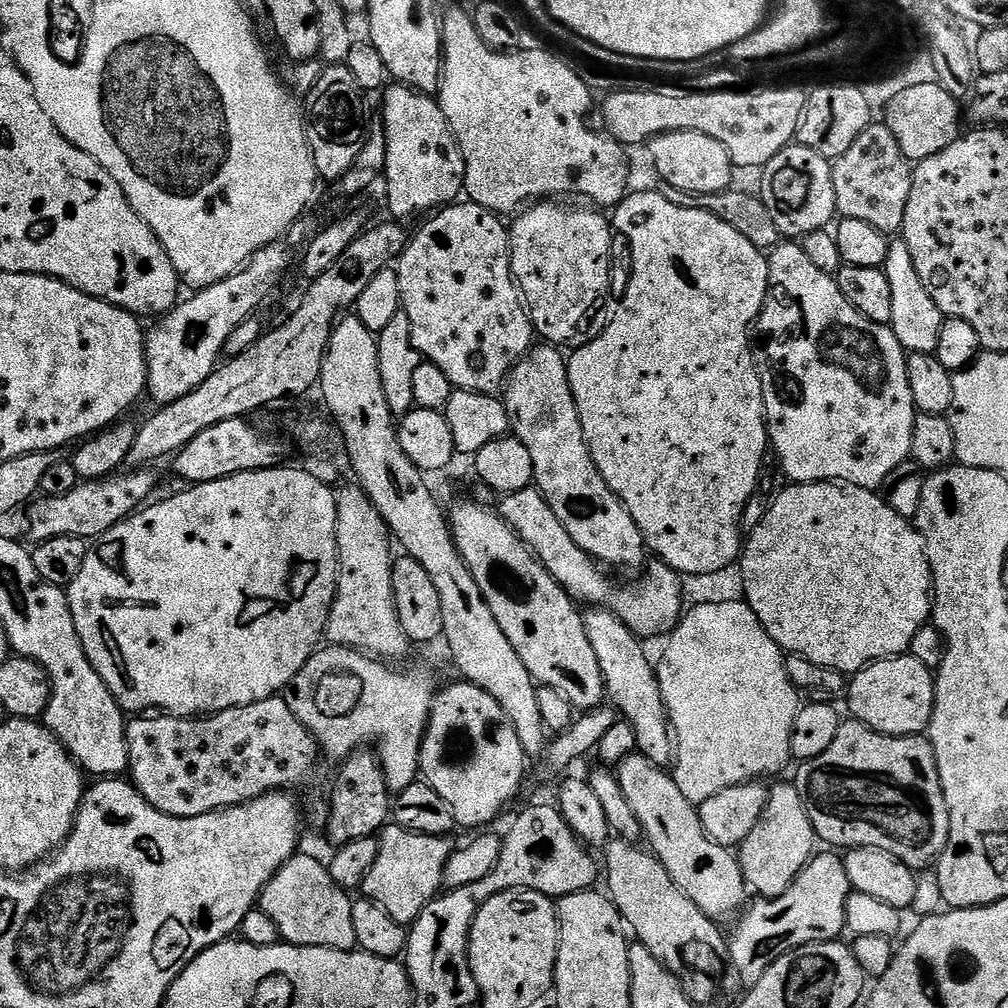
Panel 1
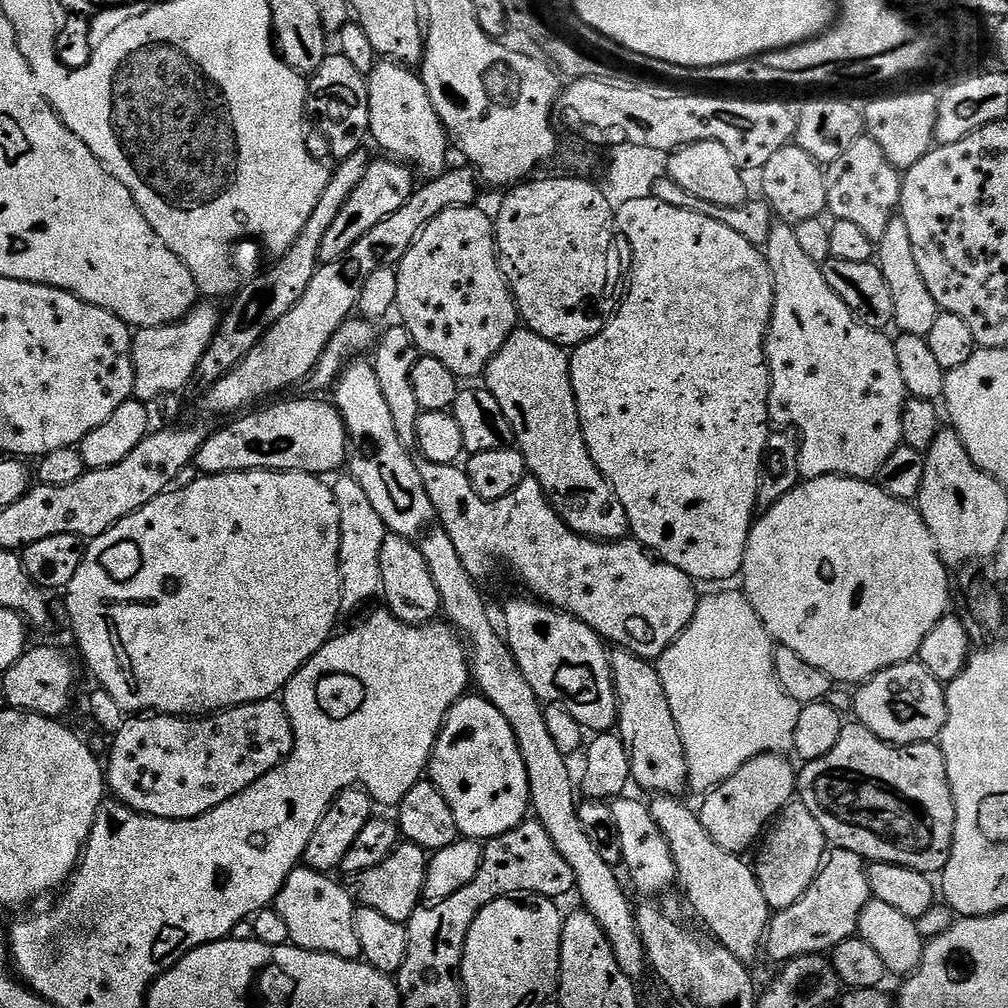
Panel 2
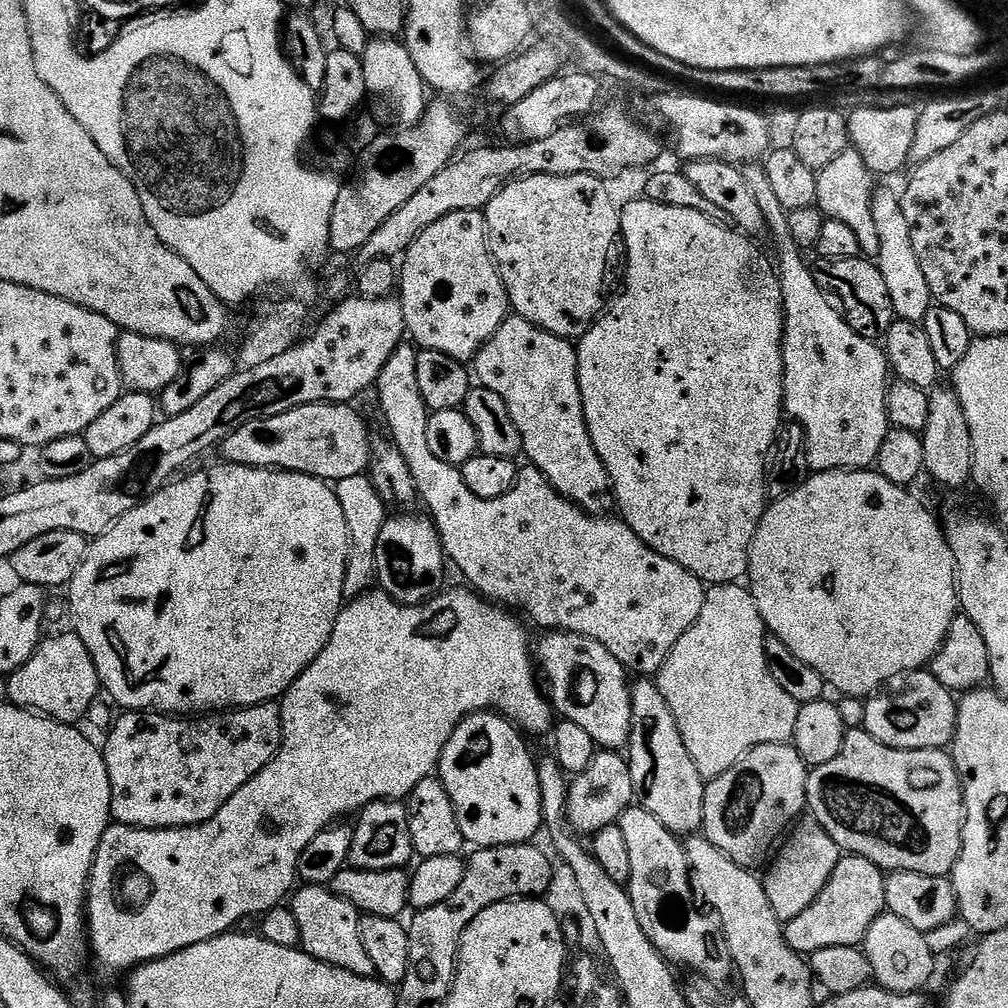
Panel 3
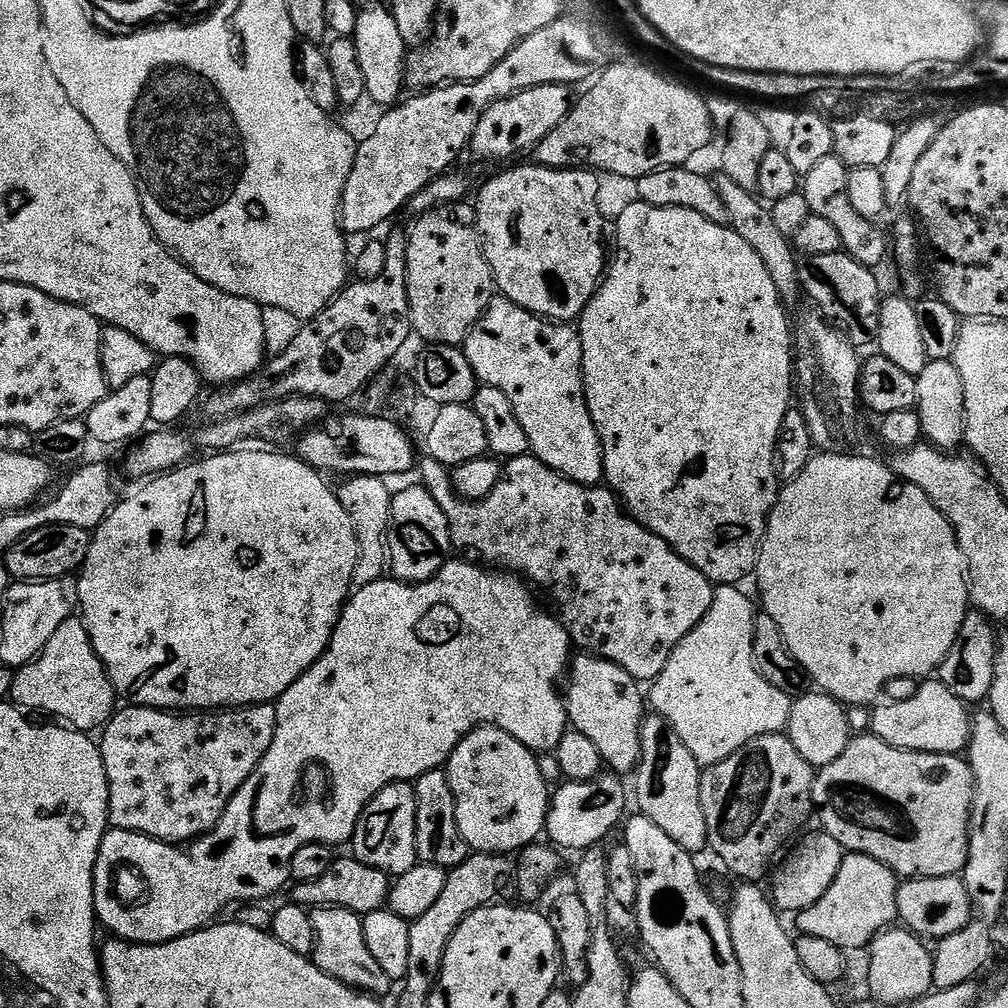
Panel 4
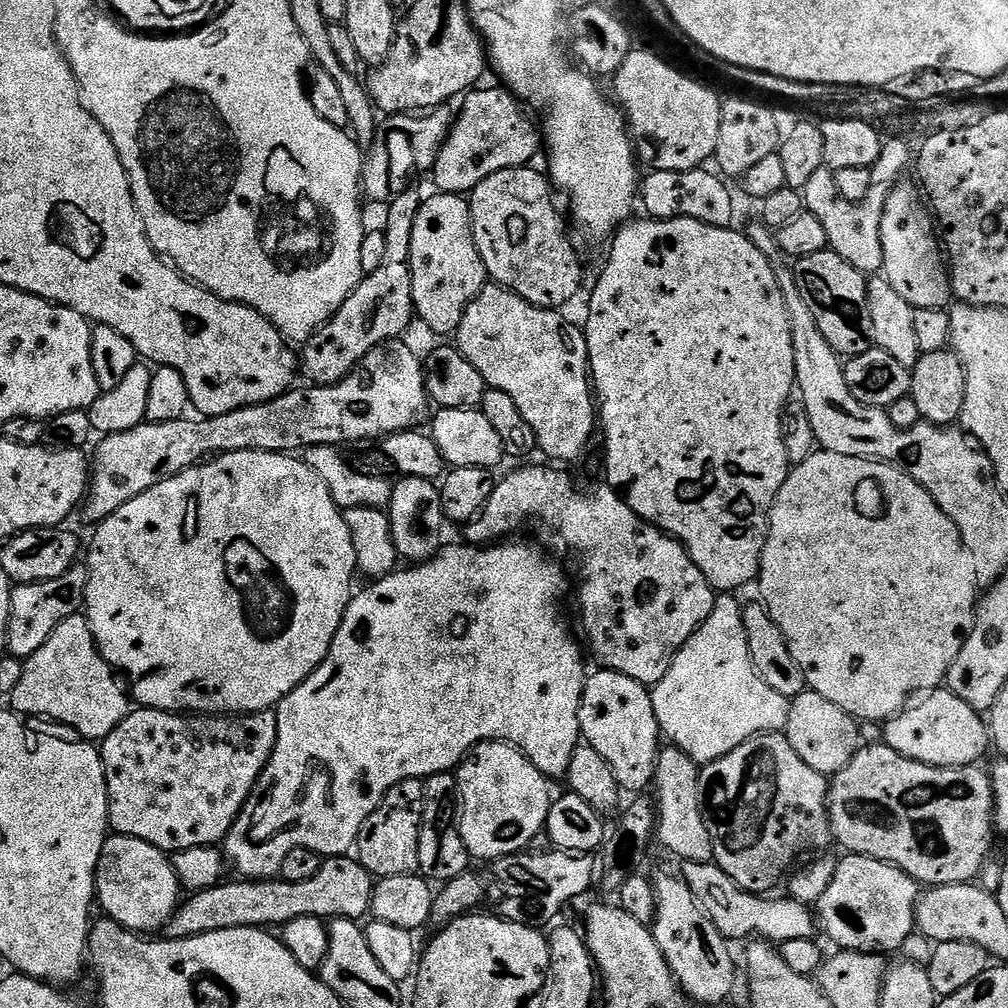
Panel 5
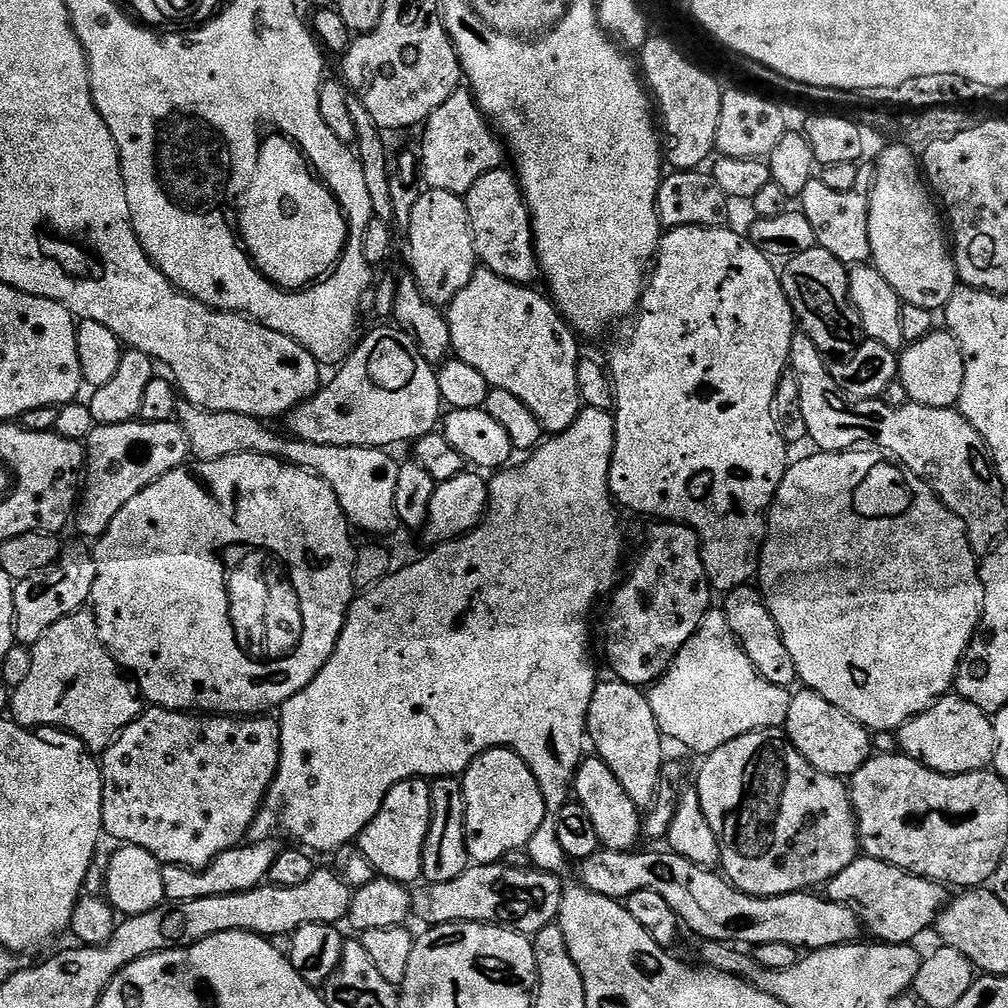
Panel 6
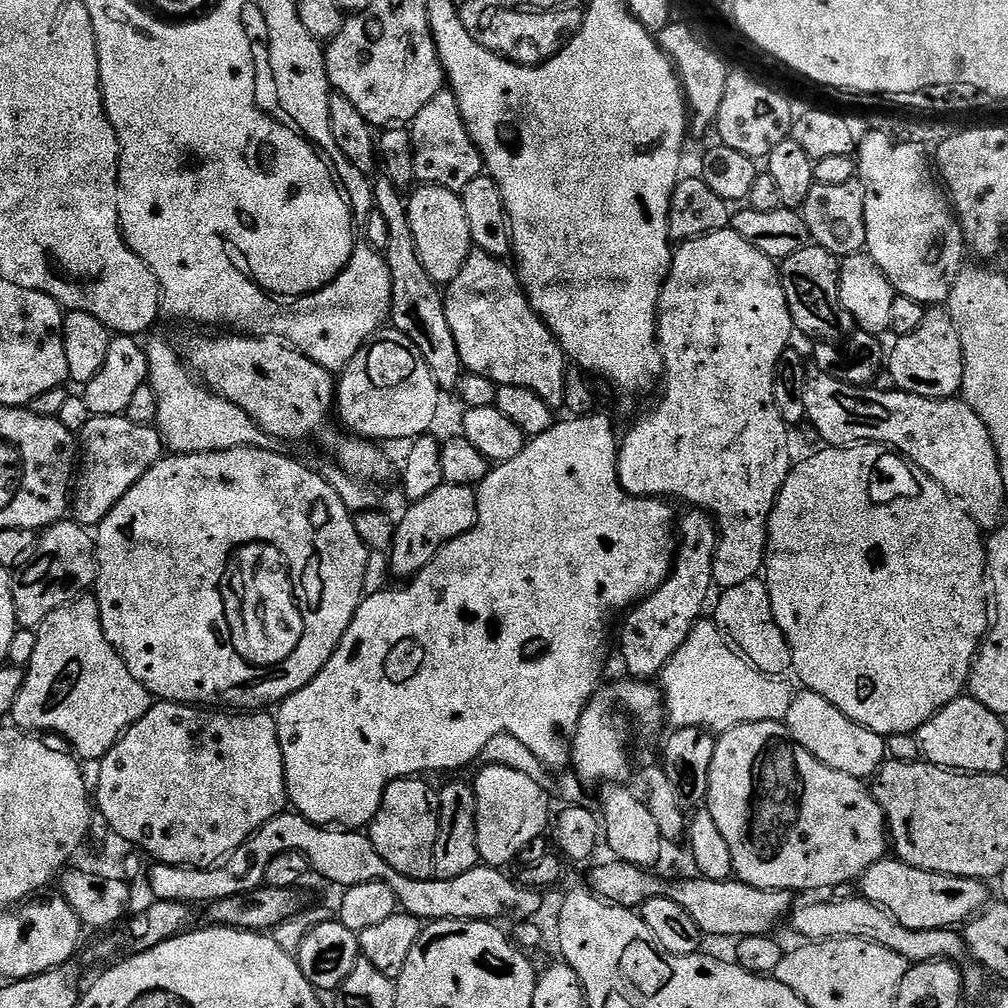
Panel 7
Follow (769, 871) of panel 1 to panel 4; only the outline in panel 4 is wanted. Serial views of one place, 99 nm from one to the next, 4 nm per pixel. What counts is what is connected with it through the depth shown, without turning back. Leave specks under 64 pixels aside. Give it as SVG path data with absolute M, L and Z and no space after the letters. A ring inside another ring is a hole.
M817 830L813 836L806 837L792 853L790 852L783 857L784 865L775 869L776 877L775 872L771 877L773 880L770 899L781 913L799 914L818 903L826 894L826 890L834 886L834 878L838 878L838 870L842 870L846 853L844 847L829 832L823 830Z

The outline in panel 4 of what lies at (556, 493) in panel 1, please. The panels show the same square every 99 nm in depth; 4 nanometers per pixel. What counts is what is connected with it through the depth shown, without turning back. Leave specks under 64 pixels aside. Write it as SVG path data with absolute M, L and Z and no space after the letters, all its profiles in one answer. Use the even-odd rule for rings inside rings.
M493 295L490 306L479 322L470 330L462 350L474 370L477 381L483 386L494 386L510 398L522 430L526 430L531 455L579 484L596 486L604 480L604 452L600 448L600 435L590 418L584 397L584 355L579 331L571 323L553 322L535 316L522 306L510 302L502 295Z

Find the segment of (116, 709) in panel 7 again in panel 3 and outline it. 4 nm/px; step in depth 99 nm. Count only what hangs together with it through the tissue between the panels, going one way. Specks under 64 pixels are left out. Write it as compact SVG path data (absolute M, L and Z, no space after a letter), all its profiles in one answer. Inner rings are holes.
M68 630L61 636L50 636L41 639L39 646L36 647L36 653L19 670L7 677L8 698L18 708L35 710L37 713L60 721L61 724L75 725L80 722L76 720L82 719L87 714L88 707L96 700L96 695L101 695L100 676L96 673L96 667L90 658L90 650L86 650L82 638L76 635L75 631Z

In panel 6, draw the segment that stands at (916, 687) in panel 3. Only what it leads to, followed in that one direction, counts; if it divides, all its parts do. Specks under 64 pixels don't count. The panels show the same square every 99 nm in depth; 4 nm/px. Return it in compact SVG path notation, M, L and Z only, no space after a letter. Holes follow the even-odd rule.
M958 695L942 696L925 712L900 727L898 748L911 760L917 760L922 766L942 774L953 776L985 771L991 765L996 749L992 716L978 710L974 702L966 702Z

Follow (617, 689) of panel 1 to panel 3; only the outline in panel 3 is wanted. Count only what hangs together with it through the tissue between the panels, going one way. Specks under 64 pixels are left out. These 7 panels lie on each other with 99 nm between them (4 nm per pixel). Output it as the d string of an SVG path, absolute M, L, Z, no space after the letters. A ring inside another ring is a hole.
M640 678L631 685L632 689L632 733L626 745L626 759L632 785L636 791L635 799L639 807L650 810L662 826L677 834L696 834L704 826L704 789L706 781L698 774L698 766L694 766L694 758L690 758L690 750L686 750L686 742L682 742L682 734L678 730L678 722L660 692L660 685L655 679Z

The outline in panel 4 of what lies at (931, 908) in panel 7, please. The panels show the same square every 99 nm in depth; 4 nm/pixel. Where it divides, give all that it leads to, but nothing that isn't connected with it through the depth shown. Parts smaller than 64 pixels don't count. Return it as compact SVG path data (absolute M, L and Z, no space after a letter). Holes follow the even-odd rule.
M853 852L845 855L834 886L826 890L818 903L799 913L795 917L796 924L803 935L826 938L826 942L834 942L839 948L867 949L881 932L897 923L899 889L895 872L874 858Z

